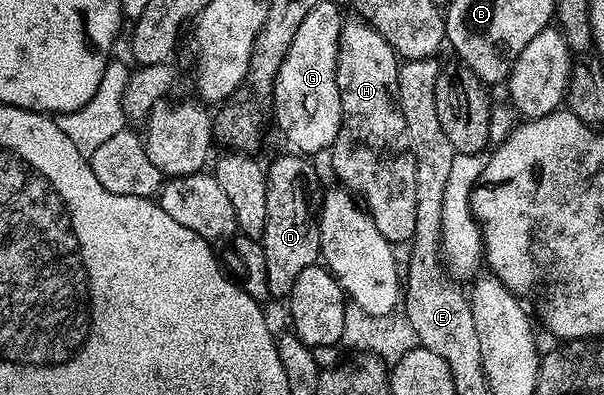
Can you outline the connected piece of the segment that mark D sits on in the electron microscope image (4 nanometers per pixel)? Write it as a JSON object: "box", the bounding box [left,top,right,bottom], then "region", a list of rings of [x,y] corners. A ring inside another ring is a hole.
{"box":[261,152,322,298],"region":[[[297,152],[282,153],[266,169],[266,230],[261,243],[268,275],[270,297],[289,298],[292,283],[304,267],[319,264],[322,236],[318,230],[316,209],[310,206],[310,165]]]}

